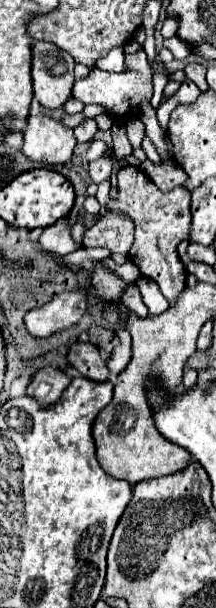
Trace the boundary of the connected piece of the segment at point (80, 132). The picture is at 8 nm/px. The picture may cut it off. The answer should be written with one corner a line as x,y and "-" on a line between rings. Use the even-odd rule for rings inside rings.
88,119
86,123
82,123
80,127
74,129
74,135
76,135
76,141
78,143
90,143
94,139
94,133
98,131
96,127
96,121
94,119

